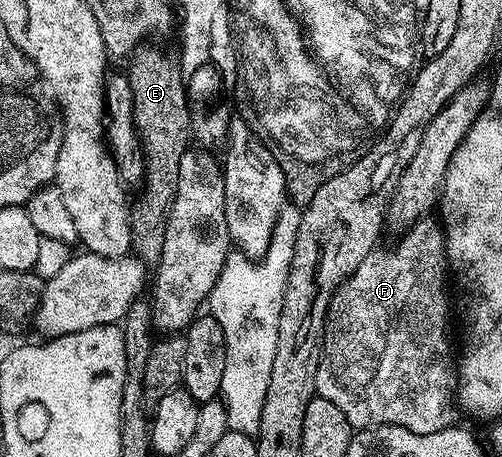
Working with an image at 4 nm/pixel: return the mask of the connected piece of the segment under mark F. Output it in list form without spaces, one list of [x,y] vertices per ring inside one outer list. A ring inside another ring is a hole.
[[[424,216],[411,223],[402,231],[403,234],[396,240],[395,246],[388,250],[376,248],[372,250],[361,264],[335,290],[331,303],[327,309],[327,319],[323,322],[323,355],[319,358],[319,367],[315,377],[315,393],[325,400],[333,400],[341,412],[349,420],[352,428],[366,428],[368,426],[400,426],[409,428],[409,432],[428,434],[444,430],[456,421],[457,398],[453,391],[457,386],[457,366],[451,362],[451,302],[447,299],[447,274],[449,263],[447,260],[447,244],[443,241],[443,227],[434,217]]]

